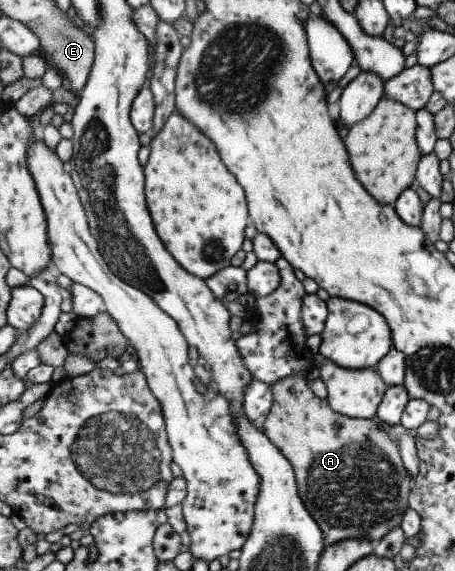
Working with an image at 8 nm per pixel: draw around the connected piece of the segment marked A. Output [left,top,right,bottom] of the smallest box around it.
[264,373,415,543]

